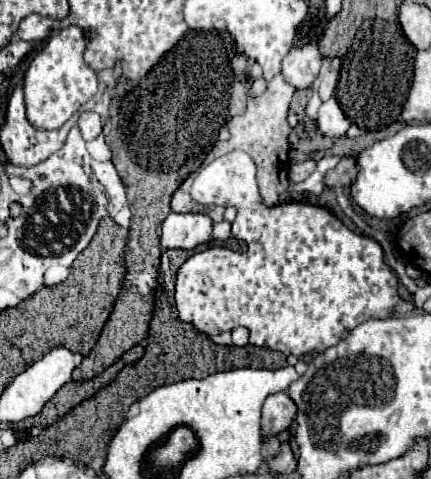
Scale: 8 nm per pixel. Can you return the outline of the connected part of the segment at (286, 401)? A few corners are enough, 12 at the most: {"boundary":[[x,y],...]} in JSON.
{"boundary":[[287,392],[263,404],[261,436],[277,436],[295,420]]}

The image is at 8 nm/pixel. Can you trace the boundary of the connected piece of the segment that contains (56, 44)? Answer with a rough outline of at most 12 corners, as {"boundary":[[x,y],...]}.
{"boundary":[[59,30],[23,76],[27,120],[57,130],[99,88],[85,32]]}

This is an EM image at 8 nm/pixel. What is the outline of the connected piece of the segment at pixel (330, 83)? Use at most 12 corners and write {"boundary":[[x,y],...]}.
{"boundary":[[337,58],[323,62],[319,88],[323,102],[335,92],[341,62]]}

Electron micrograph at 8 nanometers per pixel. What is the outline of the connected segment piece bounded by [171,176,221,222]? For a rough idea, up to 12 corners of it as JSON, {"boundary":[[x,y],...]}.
{"boundary":[[189,176],[173,194],[173,212],[207,214],[219,222],[221,212],[197,204],[189,196],[193,178]]}

